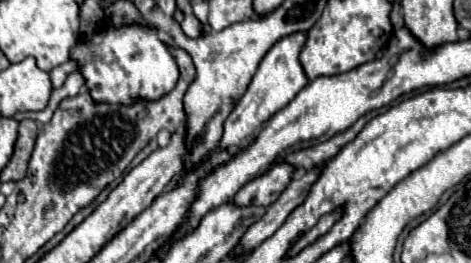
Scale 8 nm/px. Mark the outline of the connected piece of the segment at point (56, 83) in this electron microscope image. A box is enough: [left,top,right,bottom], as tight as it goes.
[50,61,76,89]

